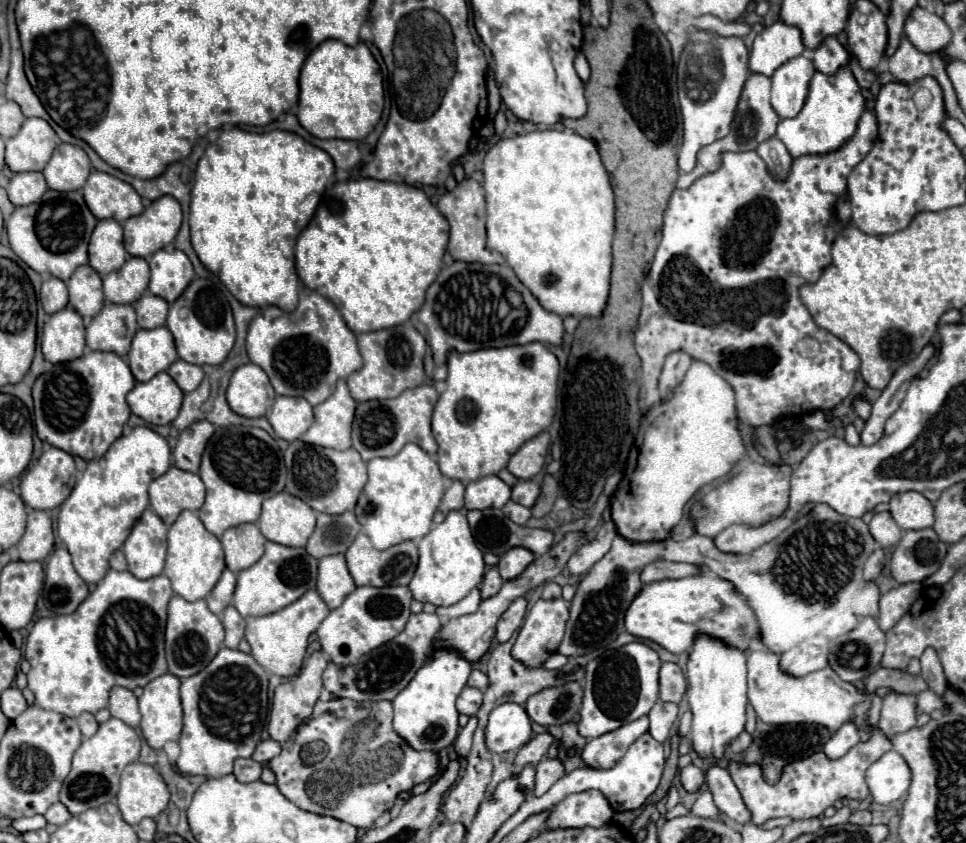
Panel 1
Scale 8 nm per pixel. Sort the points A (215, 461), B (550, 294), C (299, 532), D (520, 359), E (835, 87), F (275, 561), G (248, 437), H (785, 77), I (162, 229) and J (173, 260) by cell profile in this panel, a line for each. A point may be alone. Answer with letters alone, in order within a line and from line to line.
A G
B
C
D
E
F
H
I
J

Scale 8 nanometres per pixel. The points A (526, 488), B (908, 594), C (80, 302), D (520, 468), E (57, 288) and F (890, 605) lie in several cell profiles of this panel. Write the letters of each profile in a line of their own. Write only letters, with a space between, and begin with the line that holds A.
A
B F
C
D
E

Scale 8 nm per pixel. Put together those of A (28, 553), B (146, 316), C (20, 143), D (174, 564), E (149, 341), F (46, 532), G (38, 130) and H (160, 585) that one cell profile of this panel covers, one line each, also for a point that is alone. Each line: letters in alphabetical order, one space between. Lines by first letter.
A F
B
C G
D
E
H

